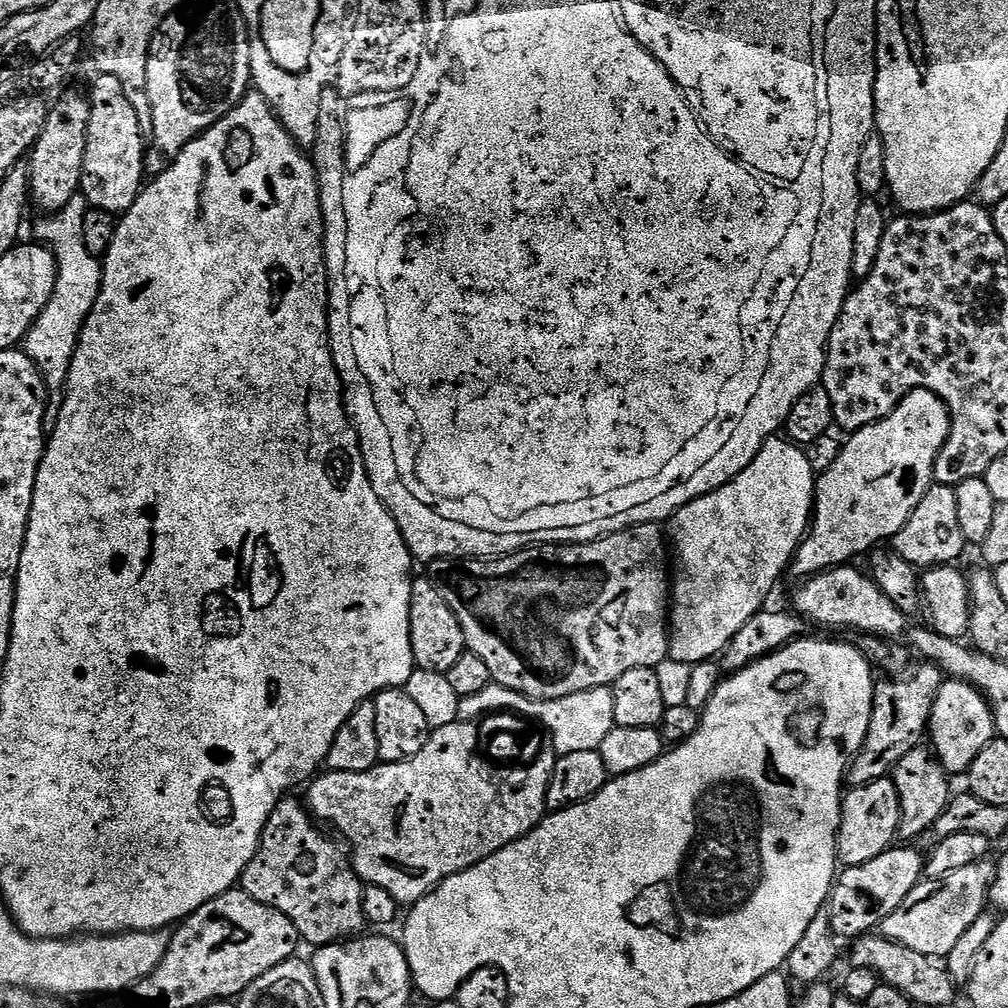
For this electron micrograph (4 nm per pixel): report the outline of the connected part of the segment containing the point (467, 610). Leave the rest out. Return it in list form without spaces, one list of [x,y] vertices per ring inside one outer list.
[[[656,522],[650,524],[630,524],[627,528],[621,528],[618,532],[601,535],[595,540],[587,540],[584,544],[542,544],[530,548],[522,548],[519,552],[499,558],[437,558],[431,561],[430,568],[432,568],[433,572],[431,572],[431,575],[438,581],[440,591],[444,593],[446,602],[452,607],[454,614],[458,618],[458,622],[462,626],[467,651],[478,654],[478,658],[482,658],[482,662],[486,662],[486,667],[490,669],[490,674],[495,683],[506,686],[515,692],[521,692],[523,696],[528,696],[532,700],[557,700],[558,698],[566,698],[570,694],[578,694],[586,690],[607,688],[614,682],[618,682],[618,678],[622,678],[622,674],[627,674],[630,670],[638,670],[639,668],[659,669],[661,667],[660,663],[665,663],[668,660],[668,634],[670,631],[670,548],[666,543],[665,529],[663,532],[660,528],[663,527]]]

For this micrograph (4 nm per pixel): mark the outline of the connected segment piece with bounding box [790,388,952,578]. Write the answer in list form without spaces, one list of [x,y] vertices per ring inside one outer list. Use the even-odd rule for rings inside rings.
[[[916,388],[907,393],[889,412],[892,412],[889,416],[887,413],[883,418],[873,420],[870,426],[851,433],[843,441],[834,466],[819,473],[810,527],[792,558],[791,575],[811,578],[830,568],[851,565],[855,556],[860,556],[863,552],[871,553],[877,546],[883,545],[880,544],[883,540],[884,543],[891,541],[898,530],[906,526],[906,522],[932,487],[936,475],[936,459],[944,449],[952,429],[952,416],[948,408],[933,392]]]

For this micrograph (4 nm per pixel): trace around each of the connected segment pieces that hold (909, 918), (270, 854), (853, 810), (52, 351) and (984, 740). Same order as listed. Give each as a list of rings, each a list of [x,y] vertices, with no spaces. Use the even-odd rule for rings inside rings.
[[[981,862],[975,867],[954,870],[950,876],[921,879],[920,883],[914,886],[914,890],[906,894],[902,906],[898,906],[894,914],[890,914],[883,920],[883,935],[896,944],[906,946],[910,950],[918,950],[918,954],[926,954],[933,958],[947,958],[957,945],[958,938],[961,938],[962,934],[973,925],[974,920],[986,911],[984,900],[986,904],[986,893],[990,888],[990,868],[986,865],[987,863]]]
[[[291,799],[280,800],[270,814],[262,830],[258,850],[250,866],[246,866],[246,870],[240,875],[239,887],[246,894],[250,894],[250,898],[286,914],[294,922],[301,941],[305,945],[308,943],[323,946],[343,942],[365,931],[364,890],[366,885],[356,873],[356,869],[352,867],[349,853],[343,847],[340,849],[320,829],[323,827],[313,819],[309,809],[301,801],[300,805],[298,801]]]
[[[892,779],[871,780],[870,783],[864,784],[860,788],[852,788],[843,793],[838,856],[845,865],[855,866],[857,864],[865,864],[874,858],[878,858],[878,854],[887,852],[889,848],[897,843],[899,830],[900,799],[898,798],[896,784]]]
[[[76,195],[63,208],[53,211],[45,220],[36,224],[35,239],[50,246],[56,256],[56,285],[54,294],[42,310],[22,341],[22,351],[34,361],[48,387],[48,416],[60,415],[60,403],[64,399],[64,389],[68,386],[70,362],[76,353],[80,331],[100,293],[104,270],[101,257],[92,256],[84,241],[84,215],[90,212],[90,205],[83,195]]]
[[[945,679],[934,698],[927,735],[932,736],[931,751],[949,774],[967,773],[968,767],[992,740],[997,739],[996,719],[984,693],[964,680]]]

